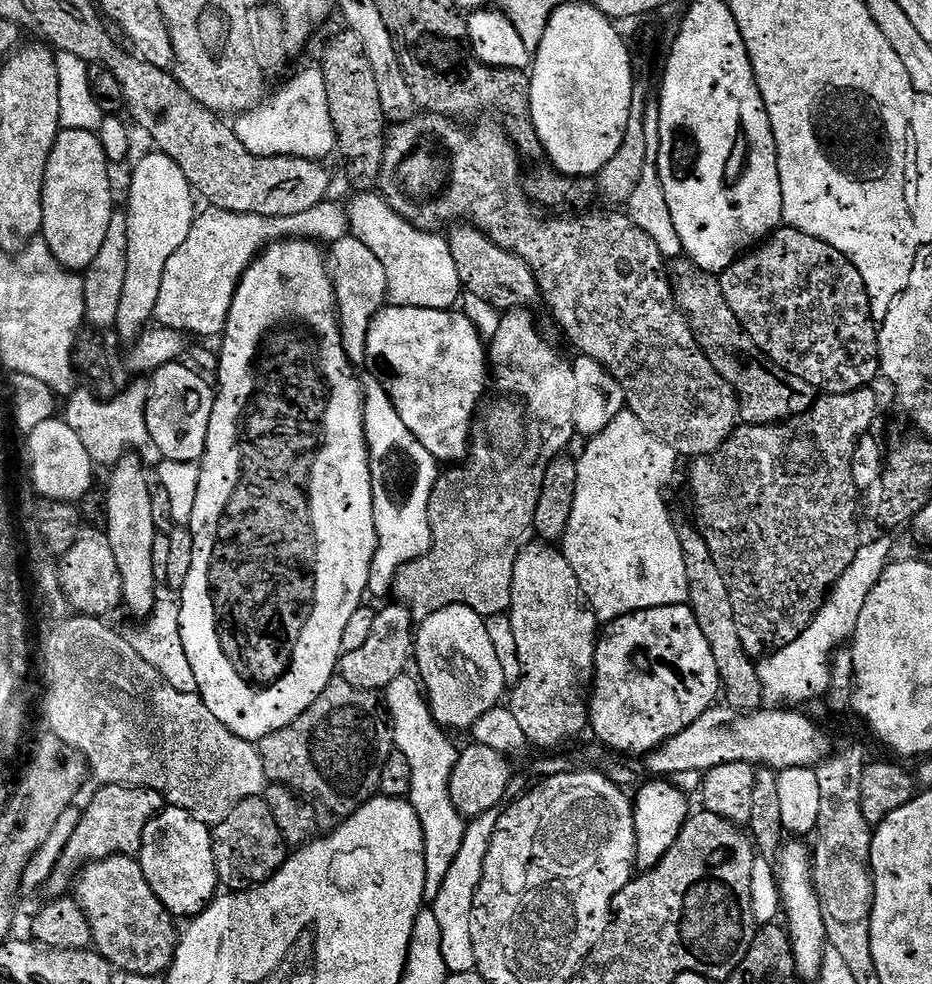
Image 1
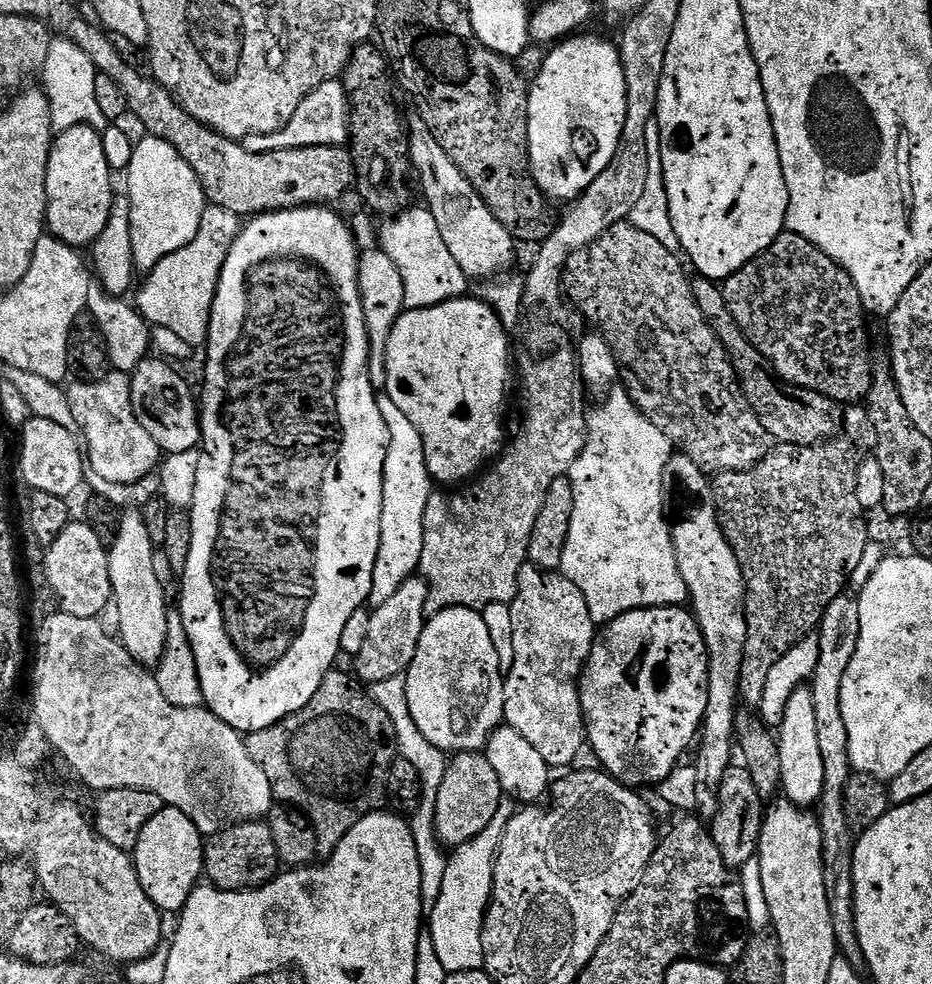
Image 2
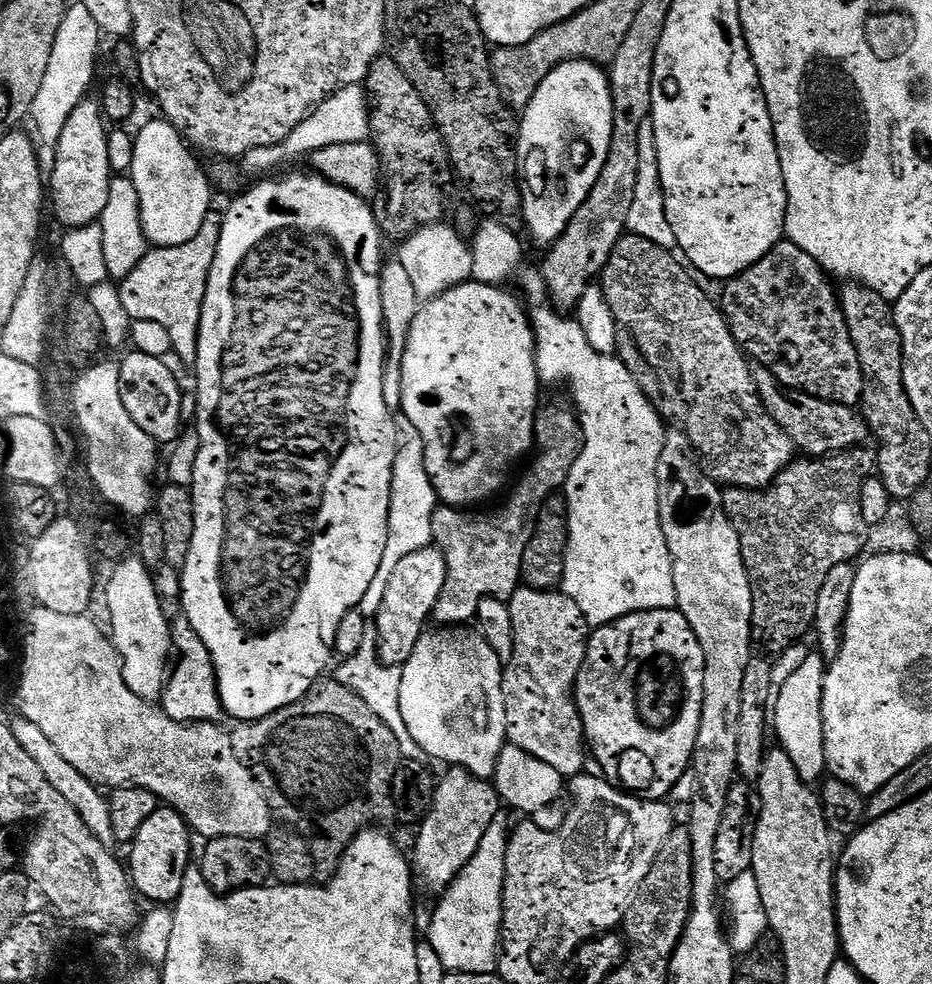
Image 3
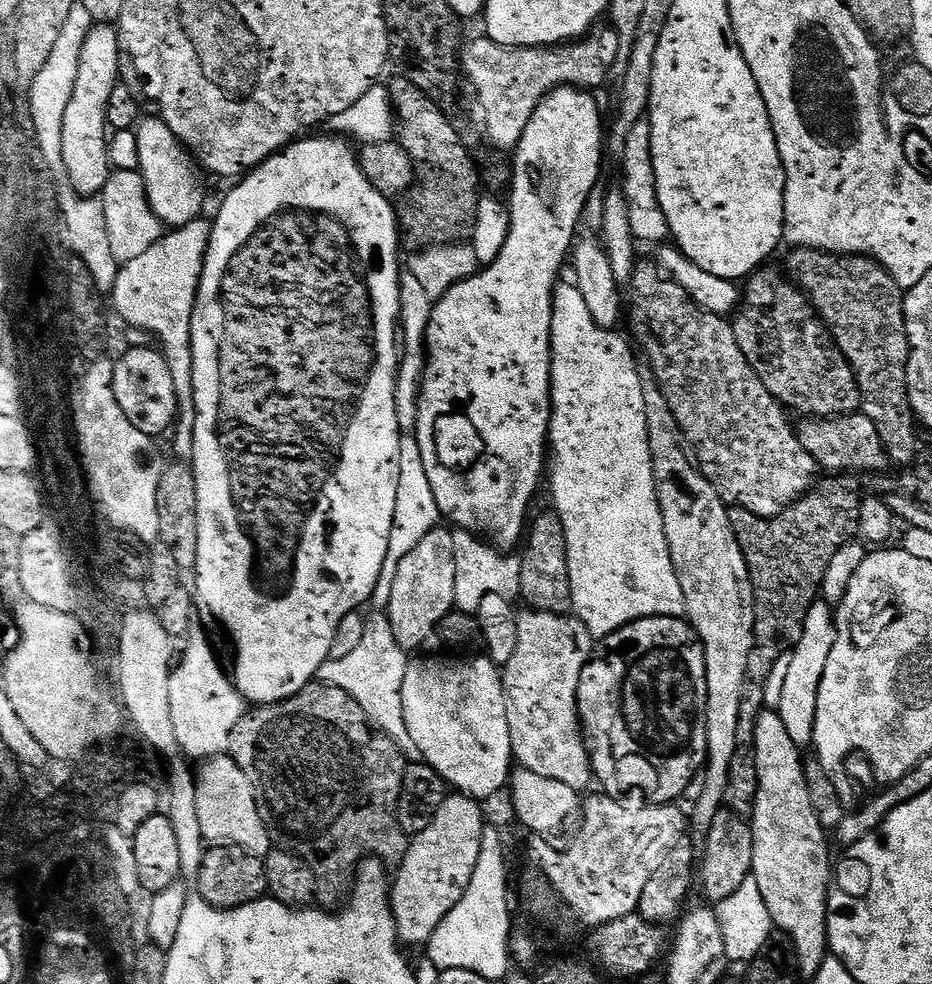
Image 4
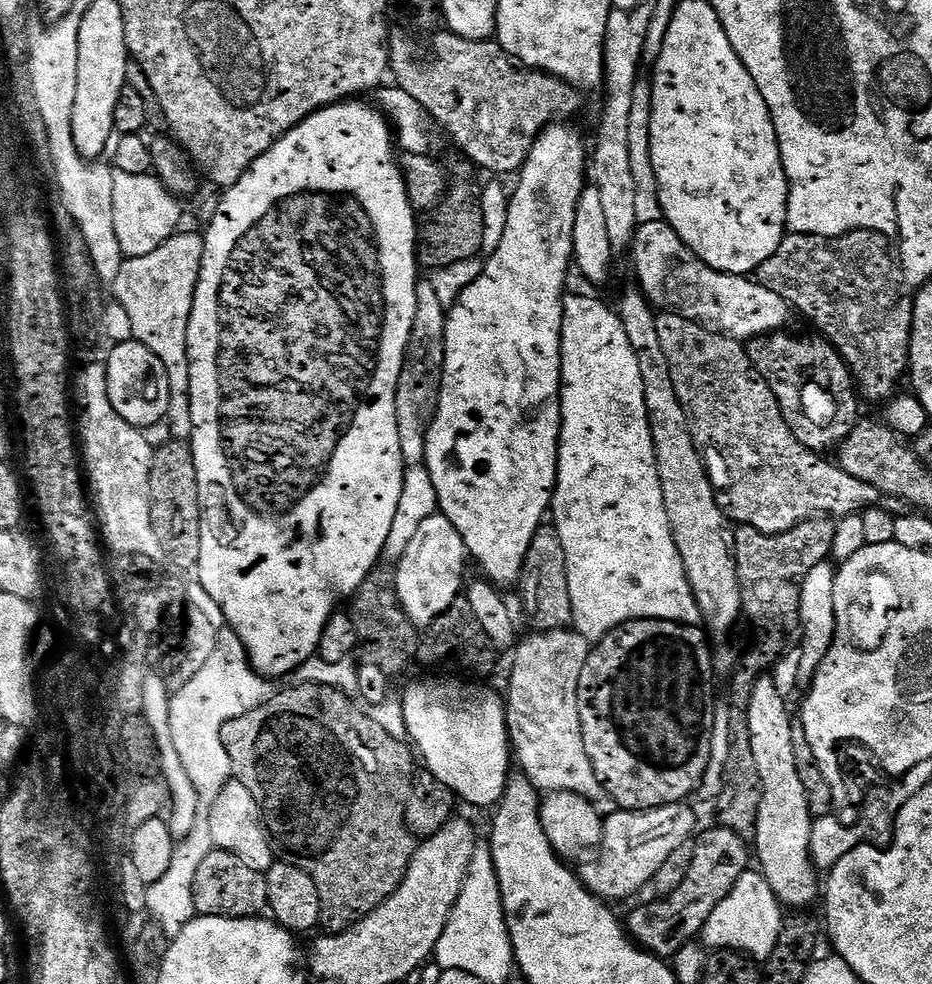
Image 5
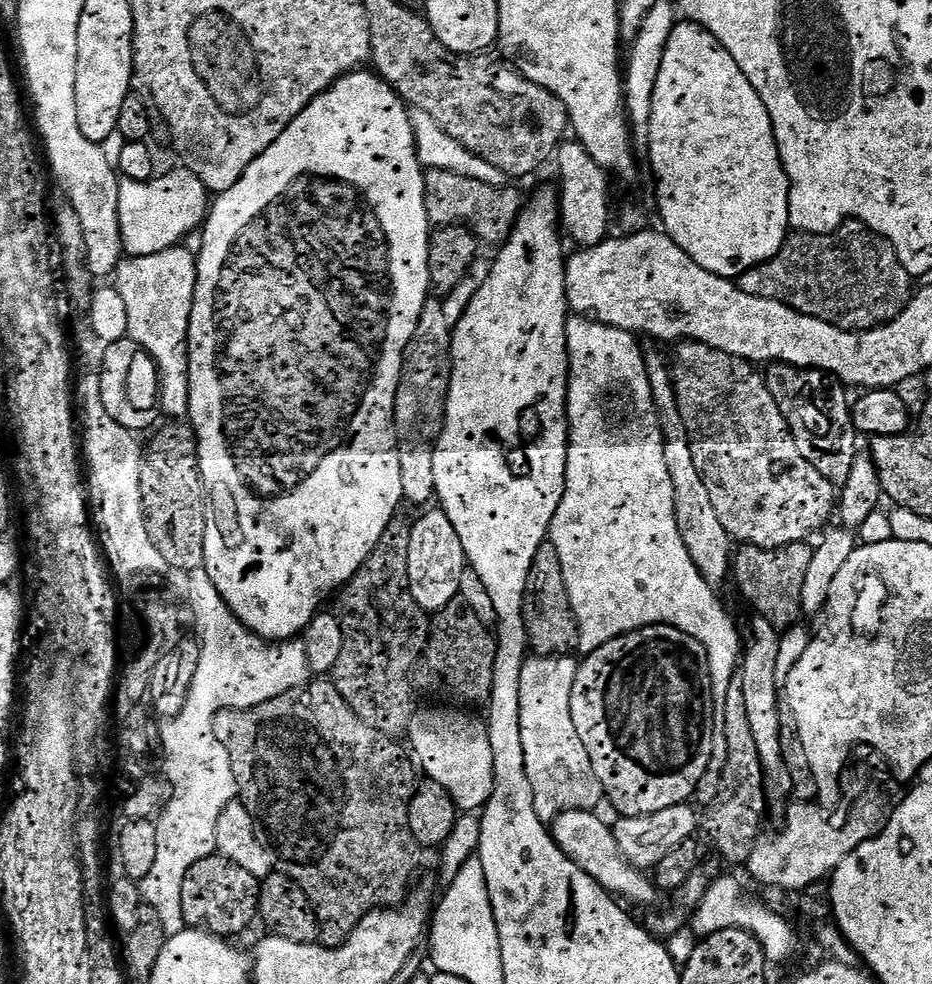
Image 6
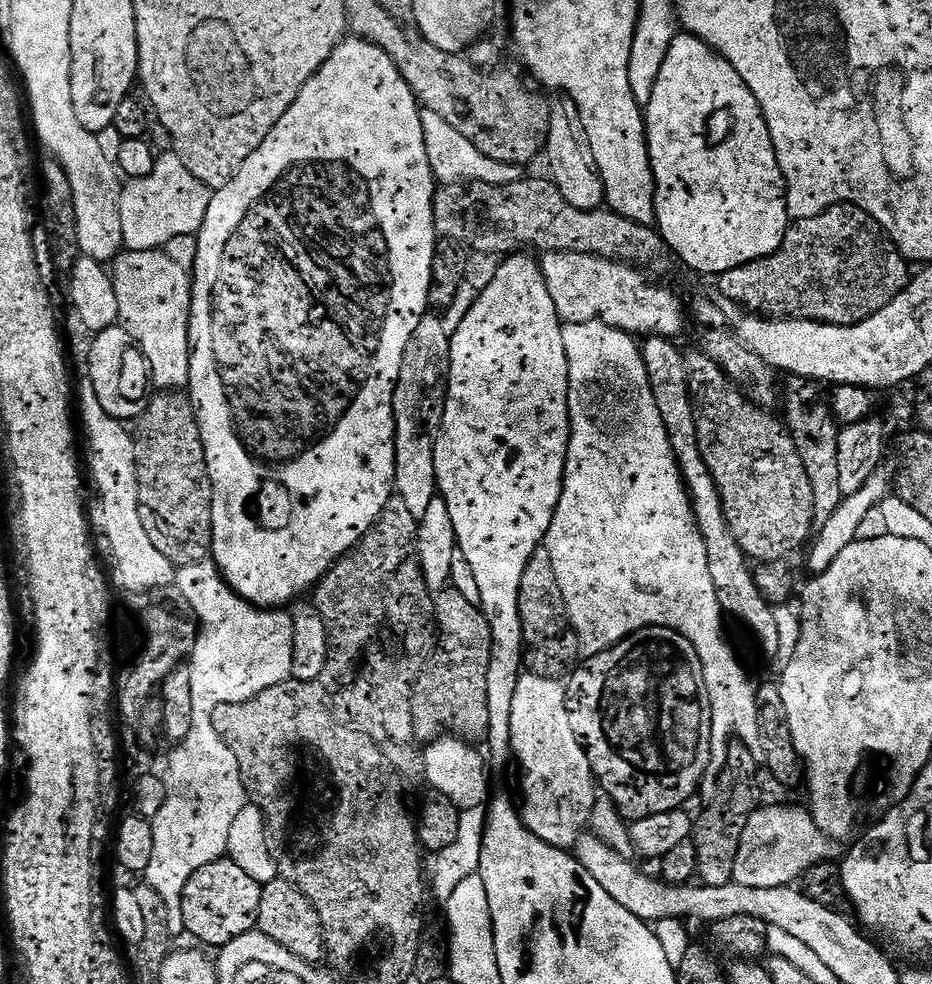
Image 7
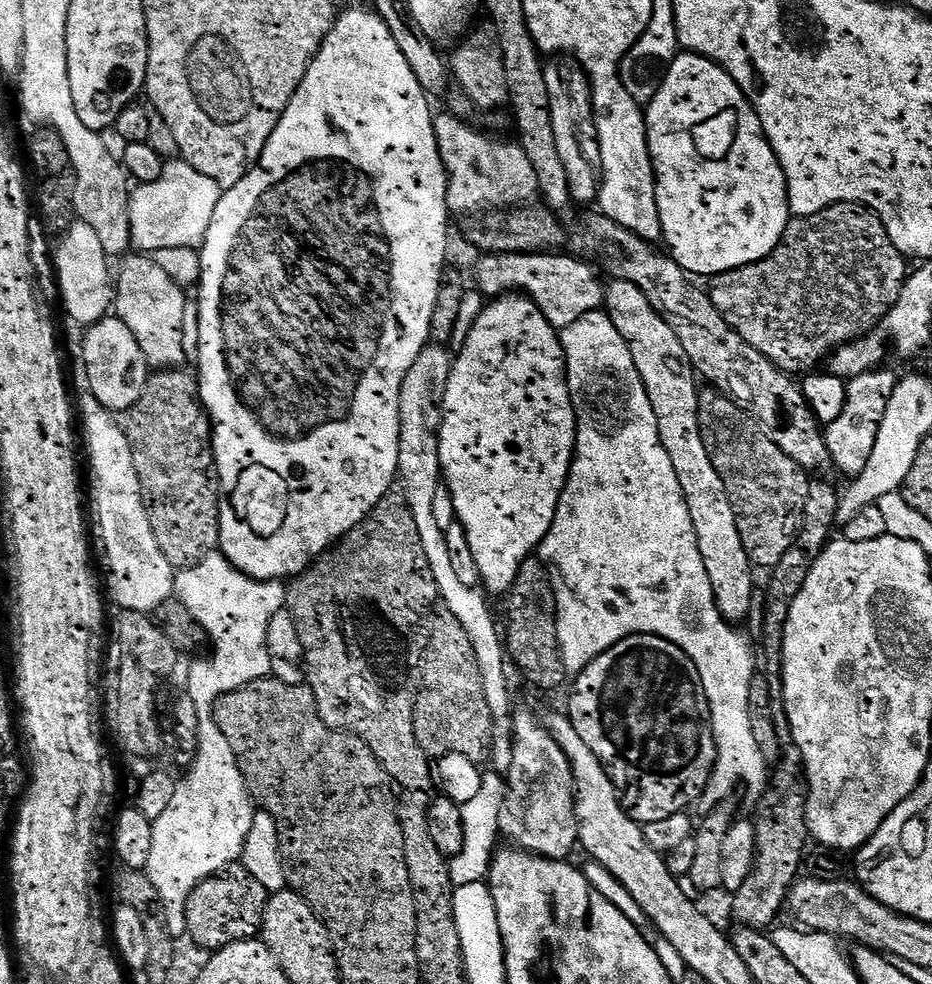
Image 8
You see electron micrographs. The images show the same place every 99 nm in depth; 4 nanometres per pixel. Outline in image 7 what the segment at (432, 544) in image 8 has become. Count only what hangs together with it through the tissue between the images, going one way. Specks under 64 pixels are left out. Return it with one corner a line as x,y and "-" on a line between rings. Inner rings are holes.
436,314
424,316
406,346
402,370
398,374
398,382
392,395
392,417
396,427
394,492
402,498
402,502
406,502
410,514
417,518
426,514
430,502
438,494
434,450
440,429
444,427
451,345
452,337
446,335
441,317

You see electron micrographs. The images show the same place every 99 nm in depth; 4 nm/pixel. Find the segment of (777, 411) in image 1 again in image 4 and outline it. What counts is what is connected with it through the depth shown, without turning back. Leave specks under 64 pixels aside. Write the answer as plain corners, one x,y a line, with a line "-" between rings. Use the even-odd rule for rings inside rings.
862,414
850,416
826,416
804,418
799,421
798,435
802,446
816,460
821,469
829,468
832,474
857,474
856,472
880,472
889,467
874,422

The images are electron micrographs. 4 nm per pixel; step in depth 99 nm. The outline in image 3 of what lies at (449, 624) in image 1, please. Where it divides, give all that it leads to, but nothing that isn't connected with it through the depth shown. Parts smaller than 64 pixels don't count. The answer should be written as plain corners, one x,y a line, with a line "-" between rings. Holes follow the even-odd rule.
440,626
435,630
425,631
414,646
414,654
400,668
400,705
406,730
422,746
425,757
433,756
444,766
465,768
491,781
508,738
505,665
479,631
468,626

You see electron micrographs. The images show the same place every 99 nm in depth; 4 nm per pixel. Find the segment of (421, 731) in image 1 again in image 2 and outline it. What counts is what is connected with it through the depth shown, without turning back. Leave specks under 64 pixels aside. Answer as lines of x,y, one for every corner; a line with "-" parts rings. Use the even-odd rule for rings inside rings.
395,676
386,682
371,685
370,695
390,718
396,735
396,747
399,755
406,762
413,764
418,769
418,778
422,778
424,797
420,805
410,816
410,827
414,834
414,846
418,850
418,867
422,869
422,910
430,914
434,906
438,906
438,894
442,894
442,878
446,878
448,856
445,845
440,843
436,836
436,799
438,786
442,786
442,778
446,774
449,757
441,748
436,748
426,738
418,726
414,726
414,718
410,718
410,706
406,702
406,682
404,676

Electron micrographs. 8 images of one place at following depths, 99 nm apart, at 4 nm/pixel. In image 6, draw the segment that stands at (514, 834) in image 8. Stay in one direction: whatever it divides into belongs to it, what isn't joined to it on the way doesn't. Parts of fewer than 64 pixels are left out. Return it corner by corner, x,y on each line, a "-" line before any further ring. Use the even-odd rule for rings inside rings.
533,655
522,666
522,750
526,750
526,774
534,786
534,810
546,822
570,810
599,809
600,800
605,799
590,754
586,754
586,746
574,730
574,718
570,718
570,694
580,669
574,657

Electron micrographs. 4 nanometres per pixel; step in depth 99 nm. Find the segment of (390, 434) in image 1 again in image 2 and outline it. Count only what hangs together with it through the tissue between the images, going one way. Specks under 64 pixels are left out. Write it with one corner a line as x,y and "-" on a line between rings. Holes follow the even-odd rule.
377,395
376,401
388,427
388,445
382,478
382,538
378,546
378,558
374,562
374,578
367,603
367,607
372,610
382,606
382,602
387,602
397,592
398,586
402,586
402,582
417,575
422,558
426,502
434,491
434,481
426,466
422,438
414,422
410,422
410,418
406,418
406,414
394,406
388,395

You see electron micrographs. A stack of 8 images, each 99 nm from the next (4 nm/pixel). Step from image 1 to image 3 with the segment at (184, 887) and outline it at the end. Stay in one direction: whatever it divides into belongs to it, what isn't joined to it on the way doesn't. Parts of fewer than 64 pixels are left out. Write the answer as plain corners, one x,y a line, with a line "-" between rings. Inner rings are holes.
167,806
157,807
146,822
142,822
142,830
130,842
132,853
126,858
126,867
130,873
132,887
141,897
144,896
156,906
168,906
175,902
182,890
182,882
186,878
186,870
190,866
188,860
192,856
193,833
185,820

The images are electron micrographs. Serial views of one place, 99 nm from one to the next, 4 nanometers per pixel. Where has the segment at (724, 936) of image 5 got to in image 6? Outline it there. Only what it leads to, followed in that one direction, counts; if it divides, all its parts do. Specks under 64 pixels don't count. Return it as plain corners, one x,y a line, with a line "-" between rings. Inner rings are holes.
718,876
703,896
702,902
693,911
689,921
689,929
697,935
697,939
704,939
720,930
736,928
744,929
754,934
762,943
763,952
769,963
776,964
788,959
794,952
796,940
791,926
776,912
770,910
760,902
746,898
738,879
732,876

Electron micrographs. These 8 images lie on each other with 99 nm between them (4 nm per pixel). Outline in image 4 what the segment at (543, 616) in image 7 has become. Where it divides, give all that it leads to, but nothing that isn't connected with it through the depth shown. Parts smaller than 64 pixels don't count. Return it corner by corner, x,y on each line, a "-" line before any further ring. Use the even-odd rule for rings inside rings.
554,510
544,512
531,521
526,532
528,549
520,556
520,595
529,609
553,612
559,616
572,612
572,587
566,550
566,530
562,518

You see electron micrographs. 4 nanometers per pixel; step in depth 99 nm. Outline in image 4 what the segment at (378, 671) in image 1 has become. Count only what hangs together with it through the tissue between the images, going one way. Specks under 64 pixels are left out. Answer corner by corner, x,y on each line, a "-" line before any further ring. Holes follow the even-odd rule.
438,526
398,562
398,574
394,574
394,590
390,590
390,602
386,615
398,646
412,654
415,648
427,645
432,638
432,631
456,608
454,598
454,538
447,527

